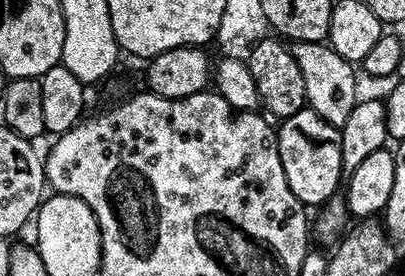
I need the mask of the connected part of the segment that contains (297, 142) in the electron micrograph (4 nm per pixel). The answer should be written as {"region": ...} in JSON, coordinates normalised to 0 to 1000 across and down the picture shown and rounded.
{"region":[[[753,388],[689,442],[681,514],[696,620],[706,620],[706,663],[716,663],[716,692],[726,692],[753,750],[788,750],[832,710],[844,663],[844,533],[832,457],[805,446],[805,431]]]}

